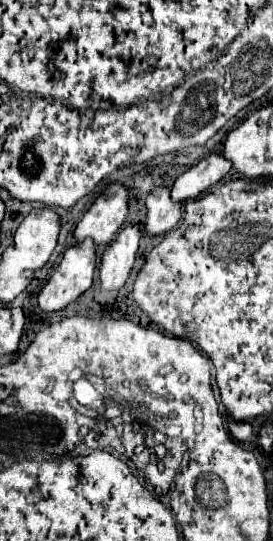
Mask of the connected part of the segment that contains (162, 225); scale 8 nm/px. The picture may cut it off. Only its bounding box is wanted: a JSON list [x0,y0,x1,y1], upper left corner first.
[144,187,182,237]

